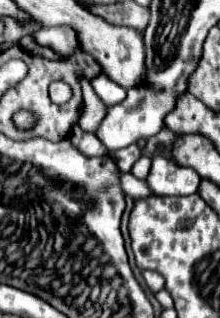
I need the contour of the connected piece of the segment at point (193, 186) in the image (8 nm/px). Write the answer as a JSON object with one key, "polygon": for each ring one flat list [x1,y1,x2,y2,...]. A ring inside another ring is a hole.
{"polygon":[[154,155,146,183,156,195,194,195,198,193,200,177,192,169,172,163,164,155]]}

